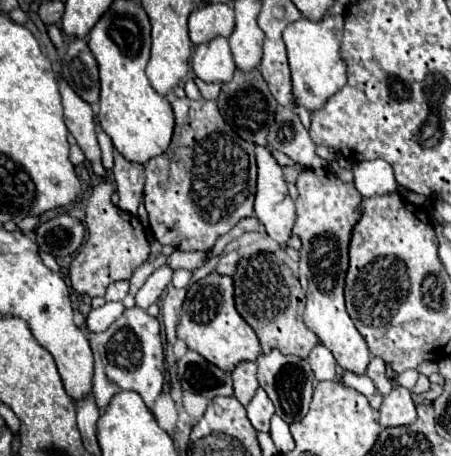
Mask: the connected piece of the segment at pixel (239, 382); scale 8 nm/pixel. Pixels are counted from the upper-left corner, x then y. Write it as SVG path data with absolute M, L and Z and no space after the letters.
M248 360L236 364L236 368L232 370L232 378L234 378L234 396L246 406L258 388L256 364Z

